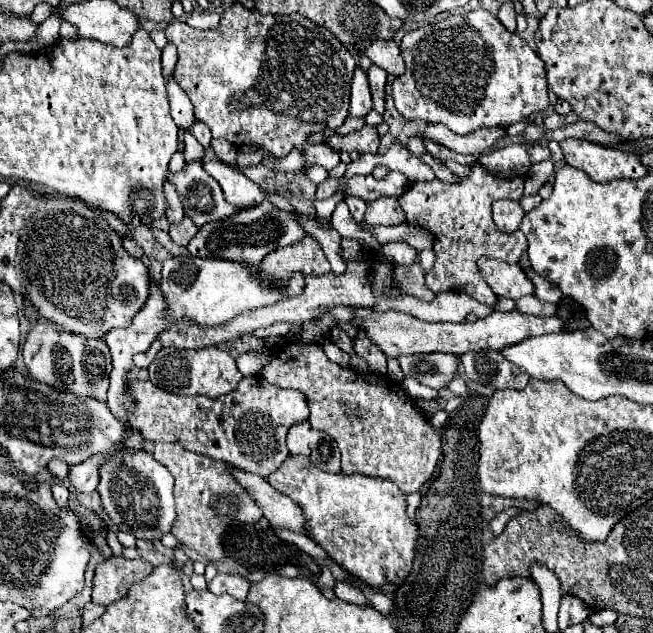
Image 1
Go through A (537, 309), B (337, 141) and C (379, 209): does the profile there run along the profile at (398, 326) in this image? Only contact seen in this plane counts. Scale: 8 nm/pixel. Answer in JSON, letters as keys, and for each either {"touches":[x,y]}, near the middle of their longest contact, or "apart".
{"A":{"touches":[533,315]},"B":"apart","C":"apart"}

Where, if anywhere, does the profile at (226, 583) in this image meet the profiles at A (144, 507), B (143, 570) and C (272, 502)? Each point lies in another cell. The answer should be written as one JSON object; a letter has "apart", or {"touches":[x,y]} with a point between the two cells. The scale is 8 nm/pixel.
{"A":"apart","B":"apart","C":"apart"}

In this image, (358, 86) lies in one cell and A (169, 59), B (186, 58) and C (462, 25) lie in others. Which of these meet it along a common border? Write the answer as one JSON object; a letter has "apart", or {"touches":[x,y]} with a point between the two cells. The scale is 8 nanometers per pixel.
{"A":"apart","B":{"touches":[350,89]},"C":"apart"}

